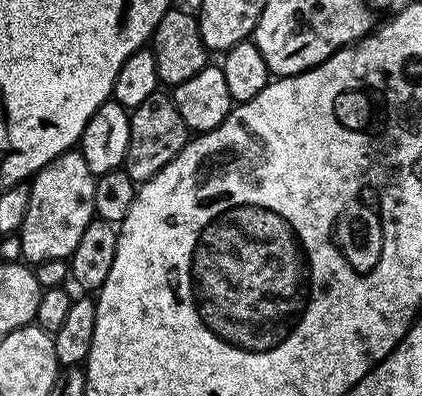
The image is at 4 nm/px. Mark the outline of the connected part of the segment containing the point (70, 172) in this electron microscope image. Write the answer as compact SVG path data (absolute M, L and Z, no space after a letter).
M72 149L58 155L36 172L30 182L30 201L19 230L23 259L31 265L49 260L70 258L86 225L95 217L93 189L96 176L88 167L82 152Z

